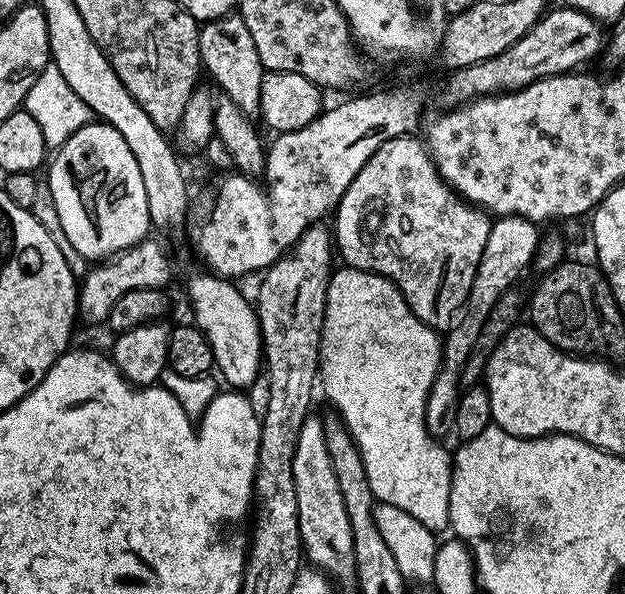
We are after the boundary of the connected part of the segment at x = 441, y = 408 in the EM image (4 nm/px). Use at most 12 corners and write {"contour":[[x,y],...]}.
{"contour":[[507,214],[445,331],[426,429],[454,430],[462,365],[502,293],[533,263],[539,227]]}

